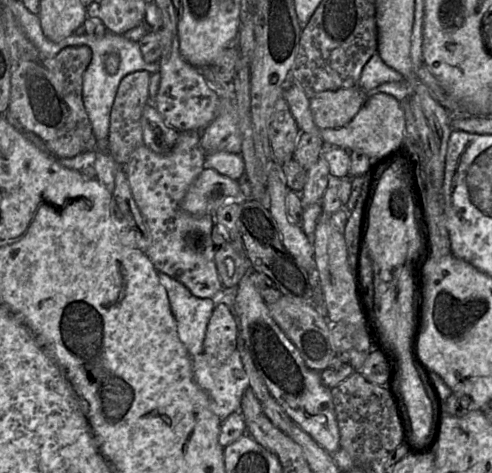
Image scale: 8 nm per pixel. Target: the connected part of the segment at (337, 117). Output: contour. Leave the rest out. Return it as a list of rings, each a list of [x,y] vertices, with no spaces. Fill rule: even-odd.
[[[360,87],[327,90],[310,97],[315,124],[321,129],[347,125],[365,104],[369,93]]]

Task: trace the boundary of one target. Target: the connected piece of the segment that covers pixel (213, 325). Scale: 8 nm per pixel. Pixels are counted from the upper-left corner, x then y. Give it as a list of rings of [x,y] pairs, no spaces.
[[[224,302],[215,304],[209,318],[203,350],[207,356],[223,362],[236,350],[238,321]]]

